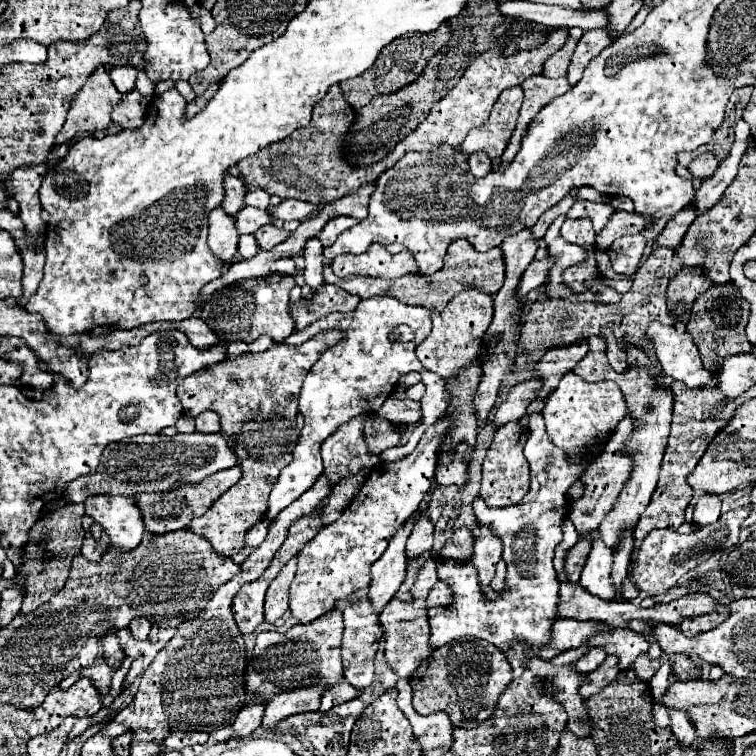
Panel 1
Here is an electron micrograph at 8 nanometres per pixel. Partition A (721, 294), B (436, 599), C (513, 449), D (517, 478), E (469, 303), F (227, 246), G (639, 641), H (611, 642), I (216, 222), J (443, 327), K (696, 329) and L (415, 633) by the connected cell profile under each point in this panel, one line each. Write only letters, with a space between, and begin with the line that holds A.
A K
B
C D
E J
F I
G H
L

